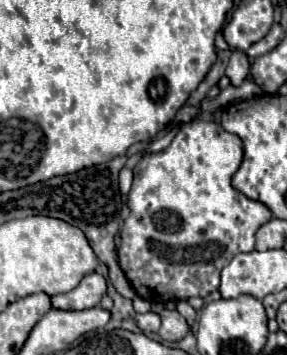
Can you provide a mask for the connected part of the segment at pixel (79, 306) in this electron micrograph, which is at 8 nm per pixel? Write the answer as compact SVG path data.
M97 272L87 274L81 284L67 292L67 294L57 294L51 298L51 306L59 310L87 310L95 308L101 300L101 296L107 292L105 278L99 276Z

